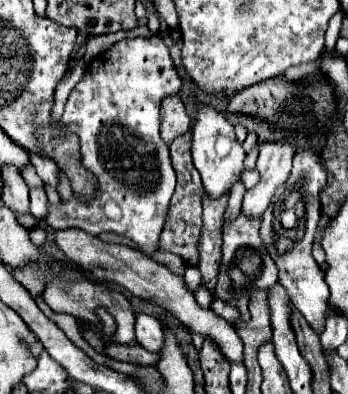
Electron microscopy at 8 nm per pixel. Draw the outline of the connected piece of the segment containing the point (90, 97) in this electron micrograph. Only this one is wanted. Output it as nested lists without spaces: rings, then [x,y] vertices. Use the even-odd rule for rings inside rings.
[[[158,35],[122,39],[116,45],[112,45],[108,51],[94,57],[94,61],[88,65],[86,71],[88,73],[84,75],[84,79],[72,89],[68,97],[62,123],[66,125],[68,131],[80,137],[82,161],[86,169],[90,169],[96,175],[100,191],[90,203],[82,203],[80,199],[72,197],[66,203],[62,201],[58,207],[50,205],[46,223],[54,229],[78,227],[92,235],[98,235],[102,231],[112,231],[132,239],[136,243],[136,249],[140,249],[144,255],[152,255],[158,251],[160,231],[164,227],[164,219],[168,215],[168,203],[176,187],[176,173],[170,161],[170,151],[168,145],[160,139],[160,103],[164,97],[180,91],[182,79],[174,67],[166,43]],[[108,201],[114,201],[120,207],[122,211],[120,219],[108,219],[108,215],[104,213],[104,205]]]

